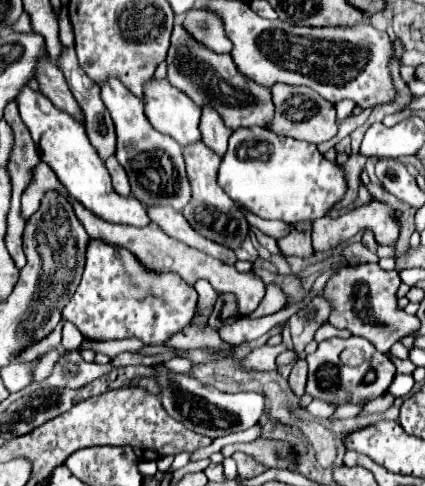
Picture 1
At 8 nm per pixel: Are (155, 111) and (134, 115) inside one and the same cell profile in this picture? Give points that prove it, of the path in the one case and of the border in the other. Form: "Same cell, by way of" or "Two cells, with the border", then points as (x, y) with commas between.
Two cells, with the border (141, 98), (144, 103), (146, 118), (148, 118), (150, 124), (156, 130), (162, 132), (162, 134), (171, 136), (183, 147)

